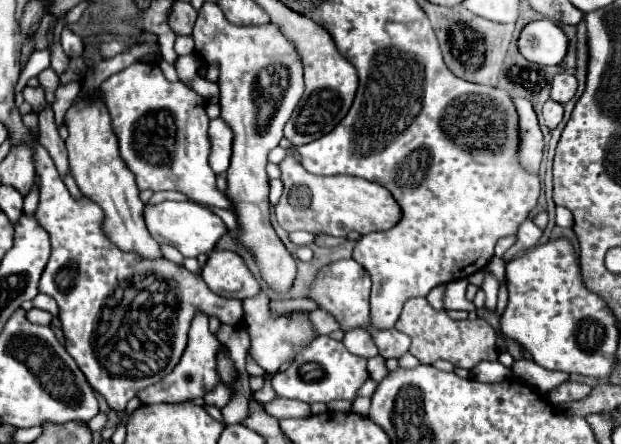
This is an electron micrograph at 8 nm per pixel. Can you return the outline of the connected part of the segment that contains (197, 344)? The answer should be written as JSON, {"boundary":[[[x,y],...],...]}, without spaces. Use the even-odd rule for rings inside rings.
{"boundary":[[[196,315],[196,319],[192,321],[192,327],[190,327],[190,335],[188,335],[188,347],[186,347],[178,367],[170,375],[166,375],[166,379],[162,379],[160,383],[154,383],[152,387],[146,387],[146,389],[138,391],[136,397],[142,401],[142,405],[184,403],[184,401],[192,401],[192,399],[204,397],[218,383],[222,383],[222,379],[218,375],[218,367],[216,367],[218,349],[220,349],[220,343],[208,331],[208,319],[204,315]]]}

